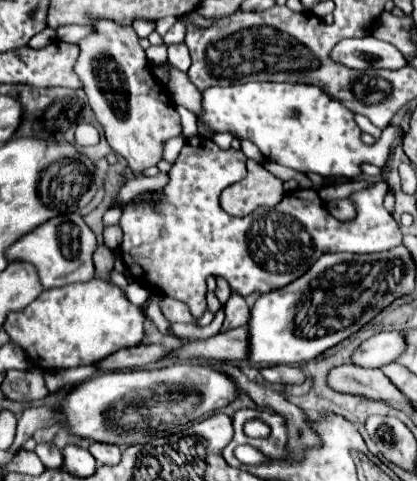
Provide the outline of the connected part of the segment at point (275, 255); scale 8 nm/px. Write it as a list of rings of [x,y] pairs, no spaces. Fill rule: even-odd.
[[[203,136],[187,138],[177,162],[173,164],[169,172],[169,184],[163,188],[163,200],[155,204],[133,204],[129,202],[123,210],[119,226],[123,228],[123,244],[121,244],[121,256],[131,272],[133,280],[137,284],[145,286],[151,292],[159,292],[181,300],[189,306],[193,318],[201,318],[207,310],[205,292],[207,276],[223,276],[231,291],[247,298],[253,292],[265,294],[271,290],[285,288],[293,280],[301,278],[317,260],[319,256],[327,252],[353,252],[353,254],[371,254],[371,252],[385,252],[401,244],[401,230],[395,222],[395,218],[385,210],[383,198],[387,194],[387,184],[379,182],[363,192],[355,192],[355,204],[357,204],[357,218],[351,222],[339,222],[335,220],[327,206],[321,206],[321,198],[315,190],[301,190],[299,192],[287,192],[283,200],[273,208],[259,208],[257,212],[235,218],[229,216],[219,206],[219,194],[227,186],[241,182],[247,176],[245,170],[245,154],[241,150],[223,150],[213,140]],[[305,230],[309,234],[307,242],[301,242],[299,232]]]

